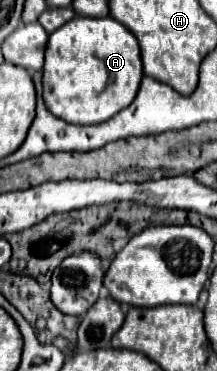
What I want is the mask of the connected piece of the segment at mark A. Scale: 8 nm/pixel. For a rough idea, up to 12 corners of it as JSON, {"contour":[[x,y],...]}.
{"contour":[[112,17],[48,37],[46,109],[76,125],[126,109],[136,37]]}

